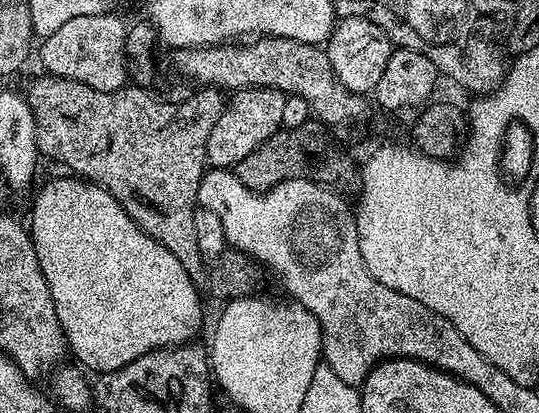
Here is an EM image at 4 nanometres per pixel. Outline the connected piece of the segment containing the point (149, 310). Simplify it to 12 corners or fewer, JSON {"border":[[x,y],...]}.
{"border":[[104,187],[28,221],[69,353],[124,368],[202,326],[198,286]]}

